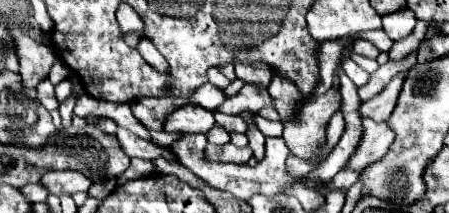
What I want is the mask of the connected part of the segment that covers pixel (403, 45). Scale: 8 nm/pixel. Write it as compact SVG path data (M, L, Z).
M417 21L417 25L415 25L415 29L405 37L405 39L399 39L399 41L395 41L395 45L393 45L393 49L389 51L389 57L391 57L391 61L401 61L401 59L405 59L415 47L419 47L419 43L421 43L421 39L423 39L423 35L427 33L427 23L421 23L421 21Z

